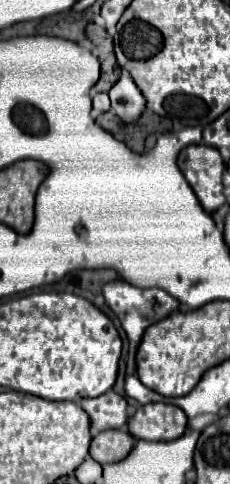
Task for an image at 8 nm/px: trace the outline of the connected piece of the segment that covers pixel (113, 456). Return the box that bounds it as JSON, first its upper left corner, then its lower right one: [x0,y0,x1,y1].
[90,429,136,465]

